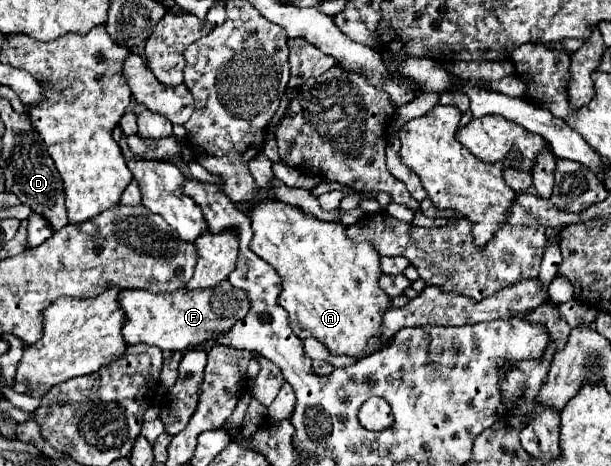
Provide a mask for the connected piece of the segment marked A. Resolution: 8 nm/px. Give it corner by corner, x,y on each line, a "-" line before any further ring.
279,200
257,204
251,210
249,218
253,222
251,250
277,270
283,286
279,294
279,306
289,312
291,330
299,338
313,336
323,342
331,354
349,356
353,360
361,360
387,346
387,342
379,342
371,352
367,350
367,342
371,338
381,338
381,320
385,310
391,308
389,296
379,288
379,278
383,276
379,264
381,256
369,242
351,242
341,222
321,222
309,214
303,214
299,208
283,204

